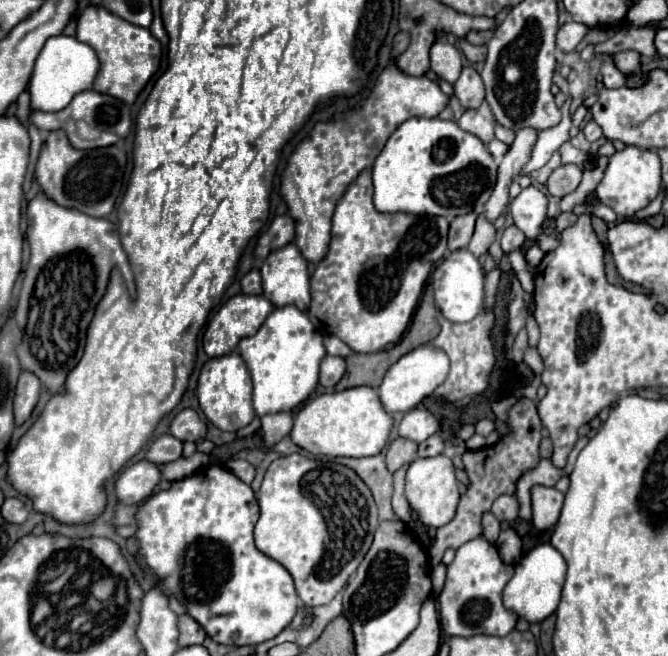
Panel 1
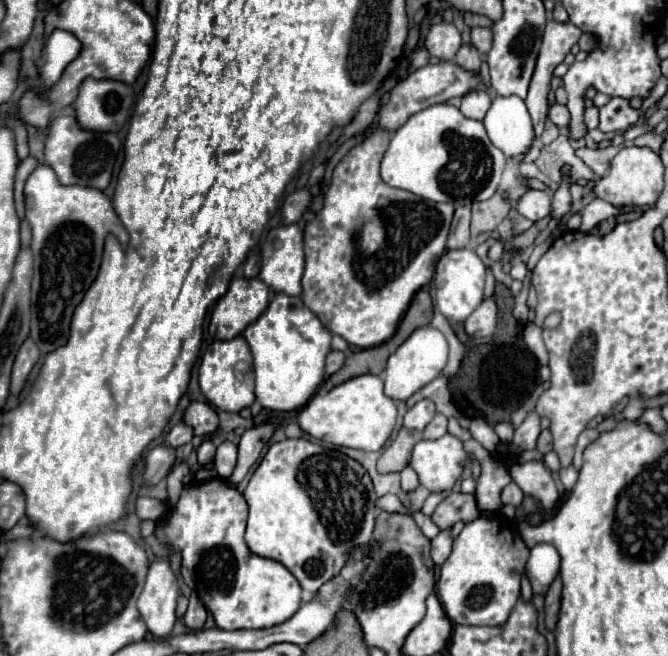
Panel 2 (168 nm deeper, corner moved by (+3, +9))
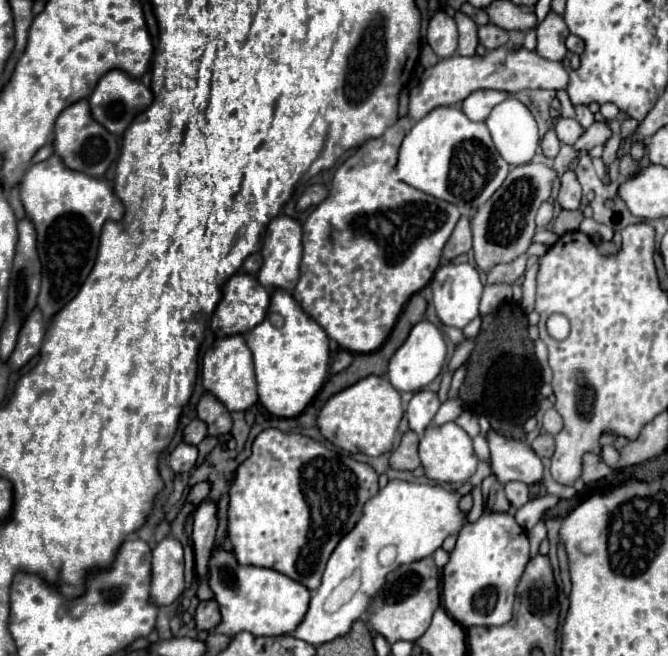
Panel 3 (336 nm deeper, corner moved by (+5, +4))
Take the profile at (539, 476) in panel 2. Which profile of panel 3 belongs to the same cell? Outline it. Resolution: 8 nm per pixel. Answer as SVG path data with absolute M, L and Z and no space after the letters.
M493 428L487 432L487 442L491 448L493 474L501 484L509 480L535 484L543 478L541 458L533 452L529 444L511 436L503 436Z

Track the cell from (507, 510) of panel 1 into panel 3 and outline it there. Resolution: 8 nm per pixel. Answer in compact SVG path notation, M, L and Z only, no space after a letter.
M507 482L503 488L505 488L507 500L515 508L521 508L529 500L529 486L525 482Z

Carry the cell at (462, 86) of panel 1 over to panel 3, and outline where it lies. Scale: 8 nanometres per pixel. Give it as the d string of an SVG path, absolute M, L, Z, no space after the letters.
M457 12L455 14L455 22L457 22L457 28L459 28L459 48L457 48L457 54L461 56L473 56L475 54L475 48L477 48L477 24L465 16L463 12Z

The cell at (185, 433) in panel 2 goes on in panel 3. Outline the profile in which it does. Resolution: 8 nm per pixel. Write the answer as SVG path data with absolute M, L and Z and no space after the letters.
M195 418L187 428L185 428L185 442L189 444L199 444L207 436L207 424L199 418Z

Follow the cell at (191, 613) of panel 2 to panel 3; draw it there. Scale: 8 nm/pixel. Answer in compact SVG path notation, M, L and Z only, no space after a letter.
M215 600L201 602L201 604L197 606L195 622L197 622L197 630L213 630L213 628L221 622L221 614L219 614L217 602L215 602Z

